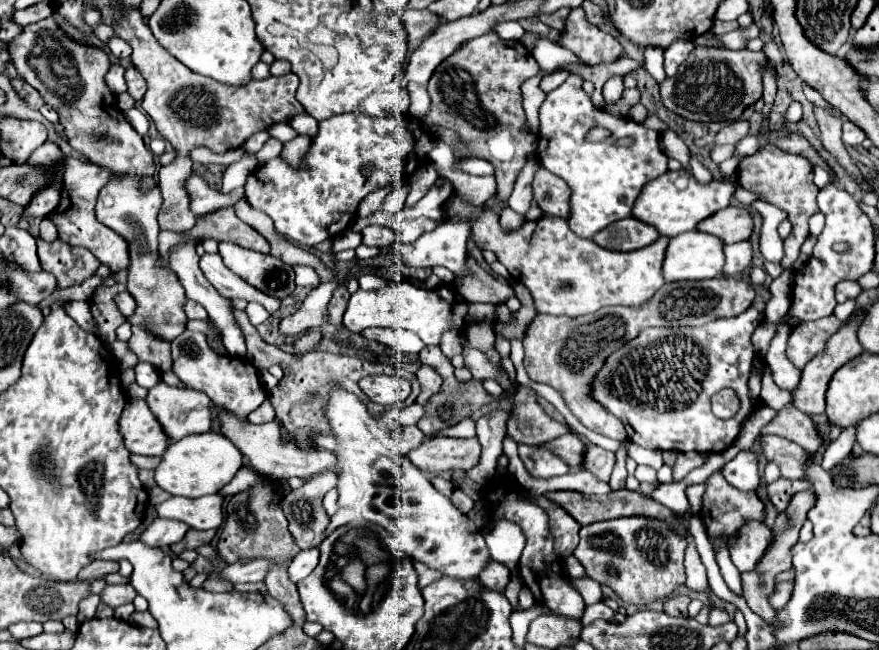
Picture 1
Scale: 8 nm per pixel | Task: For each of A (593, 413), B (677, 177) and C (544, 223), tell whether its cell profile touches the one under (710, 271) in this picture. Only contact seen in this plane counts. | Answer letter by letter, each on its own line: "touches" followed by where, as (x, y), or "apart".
A: touches (694, 280)
B: touches (682, 232)
C: touches (663, 261)

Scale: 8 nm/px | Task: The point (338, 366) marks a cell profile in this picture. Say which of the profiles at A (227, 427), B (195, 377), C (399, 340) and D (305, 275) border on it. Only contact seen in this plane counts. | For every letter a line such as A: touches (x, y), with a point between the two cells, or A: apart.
A: touches (292, 436)
B: touches (252, 364)
C: apart
D: apart

